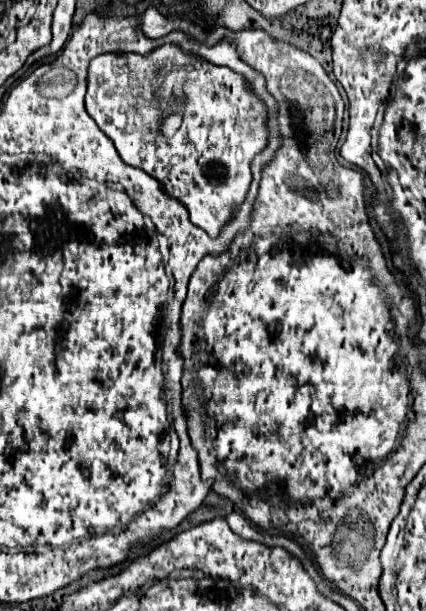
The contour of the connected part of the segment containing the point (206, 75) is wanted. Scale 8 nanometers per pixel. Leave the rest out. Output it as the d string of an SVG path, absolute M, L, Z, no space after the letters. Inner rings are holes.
M163 44L147 56L133 52L99 54L91 60L87 74L87 114L97 122L101 132L113 140L123 162L151 174L169 196L185 204L195 226L203 228L211 238L217 238L221 228L231 222L233 212L243 204L249 192L253 180L249 166L253 156L259 154L269 142L267 106L249 90L245 76L233 72L227 66L215 66L195 54L187 54L177 44ZM167 72L175 72L175 78L183 80L183 90L189 98L183 124L173 138L161 138L157 130L157 124L163 118L163 108L157 104L157 90Z

